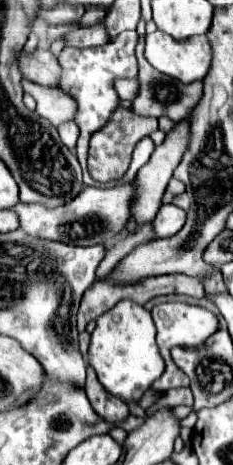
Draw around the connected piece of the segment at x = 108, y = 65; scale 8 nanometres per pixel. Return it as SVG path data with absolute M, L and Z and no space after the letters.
M123 31L119 33L117 39L109 41L107 45L101 47L89 47L89 49L75 49L75 47L65 47L59 55L59 65L61 65L61 77L59 77L59 89L67 93L71 99L77 103L77 113L75 113L75 123L81 129L79 141L77 141L77 157L83 167L83 183L85 185L99 185L99 187L115 187L115 185L127 185L129 181L135 179L137 171L149 161L155 145L150 137L143 138L137 143L135 151L132 153L131 165L129 171L125 173L125 179L121 183L97 183L87 169L87 151L89 151L89 139L95 131L105 125L105 121L111 117L113 109L119 105L119 97L113 89L113 81L117 77L127 77L133 79L137 75L137 59L135 59L135 45L137 45L137 31Z

